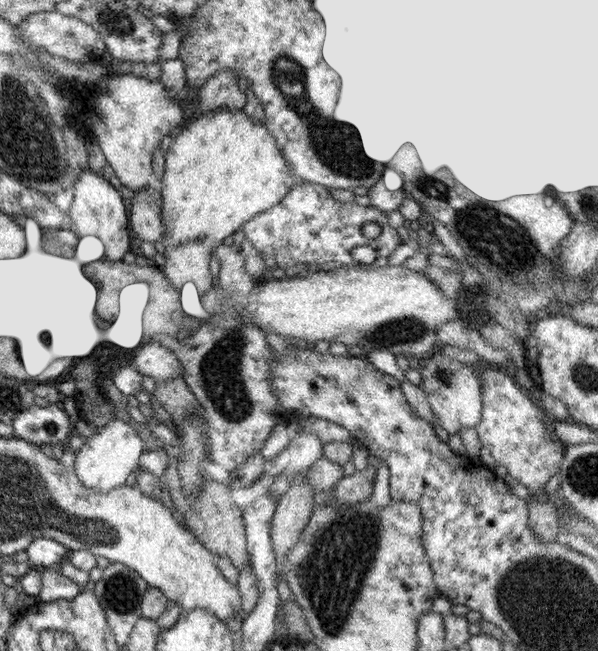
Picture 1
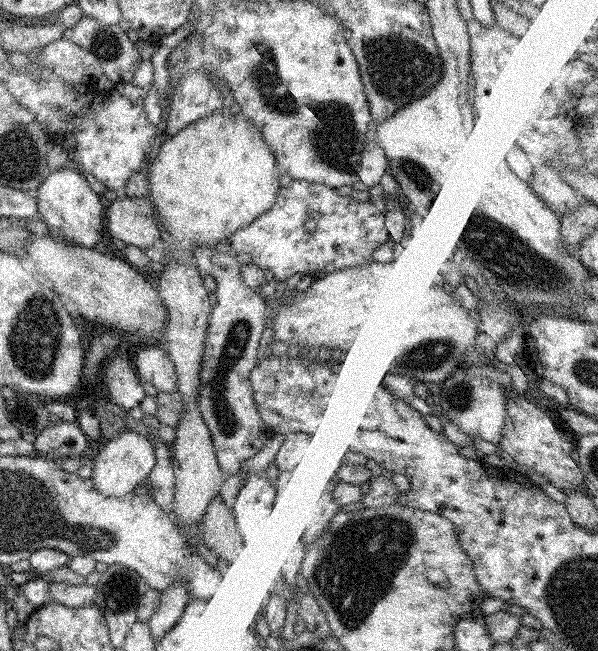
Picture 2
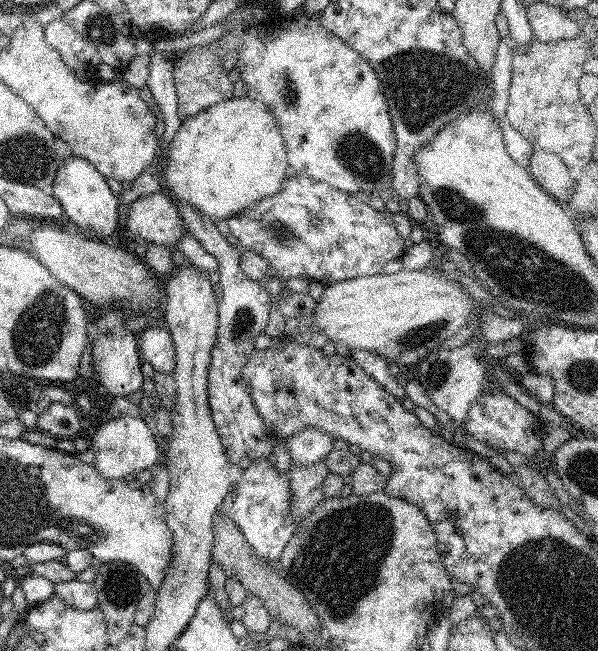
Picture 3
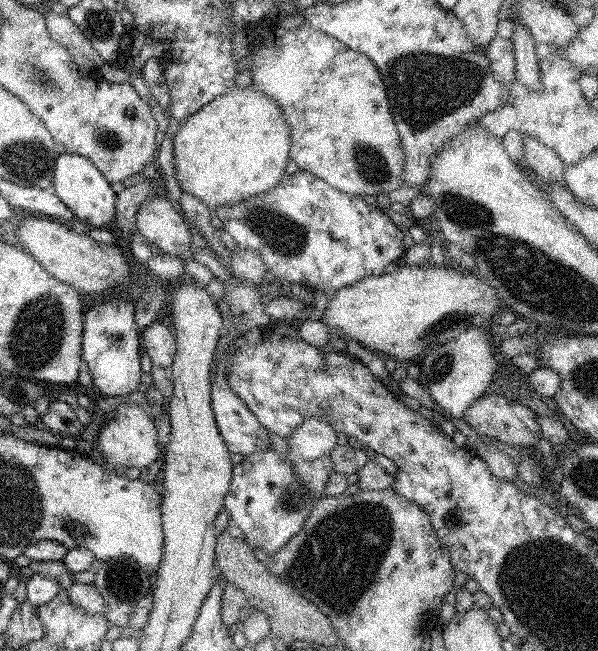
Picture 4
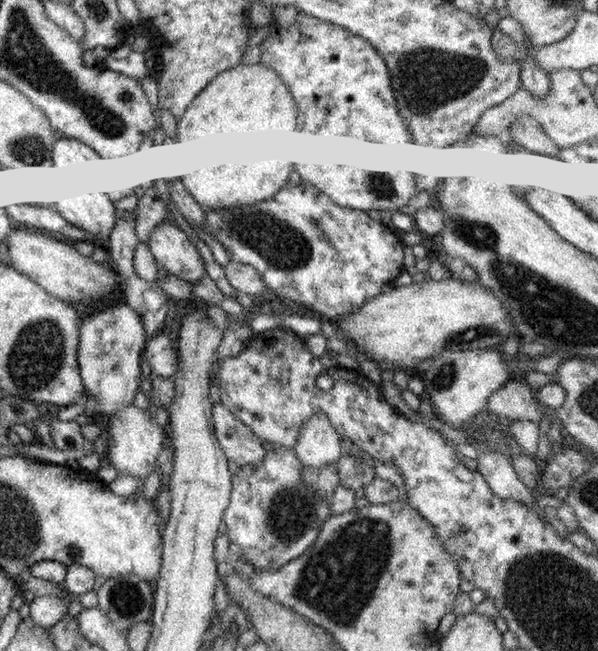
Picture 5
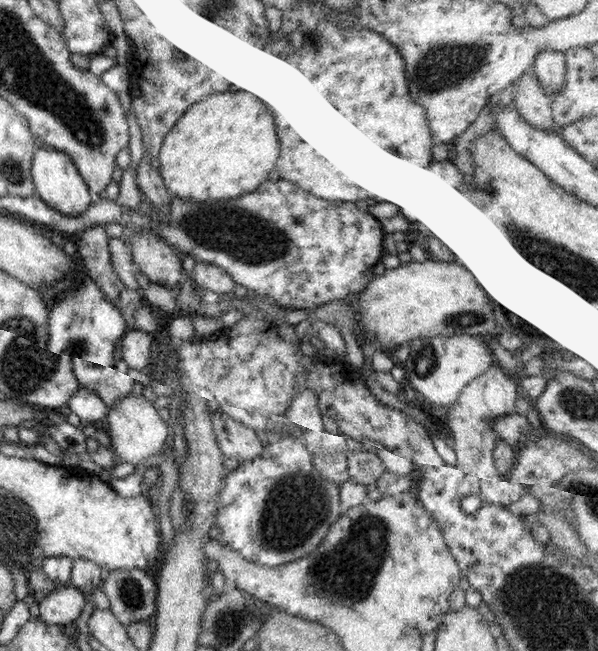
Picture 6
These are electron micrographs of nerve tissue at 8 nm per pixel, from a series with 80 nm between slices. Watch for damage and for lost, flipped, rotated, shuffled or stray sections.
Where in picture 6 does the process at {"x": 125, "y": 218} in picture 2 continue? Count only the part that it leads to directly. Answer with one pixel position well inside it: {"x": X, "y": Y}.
{"x": 163, "y": 265}

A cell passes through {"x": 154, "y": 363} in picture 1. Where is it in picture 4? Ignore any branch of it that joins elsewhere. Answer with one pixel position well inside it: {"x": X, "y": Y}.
{"x": 158, "y": 341}

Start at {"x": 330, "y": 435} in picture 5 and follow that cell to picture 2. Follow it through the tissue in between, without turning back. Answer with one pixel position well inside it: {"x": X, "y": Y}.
{"x": 298, "y": 449}

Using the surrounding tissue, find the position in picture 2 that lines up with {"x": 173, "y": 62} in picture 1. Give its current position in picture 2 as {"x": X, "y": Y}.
{"x": 152, "y": 83}

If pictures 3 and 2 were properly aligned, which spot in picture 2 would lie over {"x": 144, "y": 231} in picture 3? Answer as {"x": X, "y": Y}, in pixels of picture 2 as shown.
{"x": 130, "y": 238}

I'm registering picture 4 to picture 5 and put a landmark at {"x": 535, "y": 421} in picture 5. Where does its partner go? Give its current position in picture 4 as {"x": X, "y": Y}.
{"x": 535, "y": 406}

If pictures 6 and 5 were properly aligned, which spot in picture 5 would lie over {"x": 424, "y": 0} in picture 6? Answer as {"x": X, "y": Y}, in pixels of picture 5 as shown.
{"x": 415, "y": 11}

